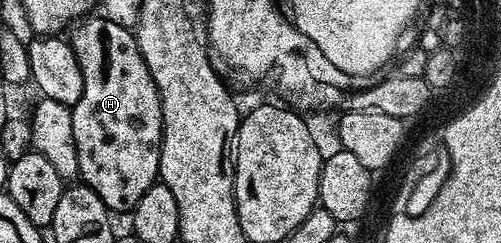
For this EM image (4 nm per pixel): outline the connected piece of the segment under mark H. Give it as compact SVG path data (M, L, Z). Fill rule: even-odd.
M104 16L86 17L72 27L71 45L83 72L83 96L71 107L77 149L77 173L110 211L132 211L143 200L147 188L158 181L161 169L161 97L130 27L120 26Z

